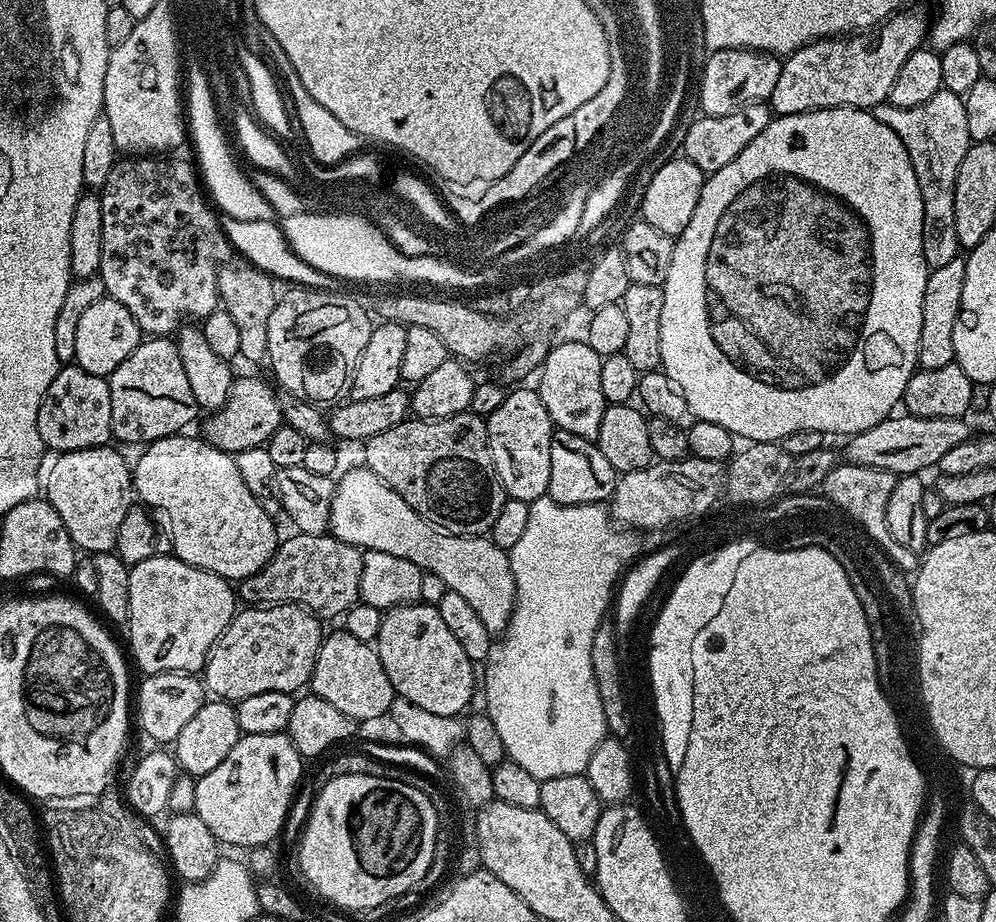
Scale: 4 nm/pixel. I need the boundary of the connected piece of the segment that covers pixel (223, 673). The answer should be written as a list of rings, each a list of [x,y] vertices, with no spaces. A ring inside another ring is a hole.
[[[270,604],[267,606],[244,606],[232,617],[226,630],[208,652],[208,660],[202,669],[202,683],[217,700],[235,702],[251,698],[253,694],[266,694],[269,690],[299,693],[300,687],[312,678],[314,662],[318,658],[320,644],[326,635],[319,616],[301,608],[299,604]]]

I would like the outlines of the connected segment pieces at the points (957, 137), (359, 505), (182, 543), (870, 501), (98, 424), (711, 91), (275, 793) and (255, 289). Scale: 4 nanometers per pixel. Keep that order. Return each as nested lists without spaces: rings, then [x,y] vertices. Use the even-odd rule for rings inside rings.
[[[941,90],[918,106],[903,108],[885,102],[874,106],[870,111],[878,118],[878,122],[890,126],[890,130],[894,130],[894,134],[898,134],[898,138],[902,138],[902,146],[906,146],[906,154],[910,154],[910,162],[914,166],[914,174],[918,178],[918,190],[922,194],[922,254],[926,258],[929,269],[946,266],[946,262],[954,262],[962,252],[955,226],[955,180],[958,178],[959,166],[962,165],[968,148],[974,143],[970,138],[970,129],[966,126],[964,96]]]
[[[359,466],[345,472],[337,479],[335,494],[331,502],[331,522],[329,533],[348,545],[365,551],[374,551],[397,555],[417,564],[424,572],[433,572],[446,582],[449,592],[462,594],[474,610],[478,610],[478,618],[482,618],[486,630],[493,634],[503,633],[512,610],[516,607],[516,579],[508,561],[508,552],[499,548],[487,535],[482,536],[454,536],[442,534],[441,529],[423,519],[407,506],[402,496],[391,490],[376,474],[367,468]]]
[[[177,434],[167,436],[161,440],[156,440],[152,444],[147,445],[143,449],[144,452],[137,460],[134,460],[132,468],[132,487],[135,495],[138,497],[141,505],[147,506],[149,509],[157,510],[161,508],[164,511],[164,516],[168,519],[166,531],[172,538],[172,552],[182,561],[195,568],[201,568],[207,572],[213,572],[221,576],[223,580],[229,582],[239,582],[247,576],[253,576],[254,573],[262,571],[266,566],[266,562],[270,562],[270,558],[276,553],[276,545],[278,543],[278,535],[276,536],[276,528],[273,517],[266,514],[266,510],[258,502],[258,498],[254,498],[254,494],[250,494],[250,489],[246,486],[246,482],[242,482],[242,474],[238,474],[238,466],[233,453],[223,452],[218,450],[214,445],[209,444],[207,440],[199,435],[188,436],[189,434]]]
[[[842,462],[829,472],[820,486],[823,495],[834,506],[837,505],[839,507],[837,509],[842,511],[851,521],[860,525],[879,548],[892,559],[892,563],[900,572],[912,574],[919,568],[919,555],[894,540],[886,520],[886,506],[888,506],[888,499],[890,499],[896,481],[895,473],[890,471]]]
[[[75,366],[61,367],[54,382],[50,382],[50,390],[46,390],[42,398],[42,406],[38,410],[38,434],[42,434],[45,449],[52,451],[53,448],[53,453],[56,454],[108,444],[112,440],[112,419],[110,418],[110,386],[107,379]]]
[[[746,48],[709,51],[699,80],[699,111],[705,116],[721,116],[738,110],[744,104],[767,101],[778,82],[781,57]]]
[[[284,732],[274,734],[241,735],[240,741],[210,770],[210,774],[196,780],[195,813],[221,845],[233,844],[236,848],[255,850],[271,845],[271,840],[284,828],[284,819],[288,816],[288,807],[292,804],[292,795],[300,784],[300,775],[304,772],[305,761],[294,746],[294,742]]]
[[[229,262],[221,268],[218,274],[218,290],[220,291],[220,304],[234,318],[238,326],[240,340],[240,356],[256,364],[267,361],[268,339],[266,330],[270,322],[270,314],[274,314],[274,306],[278,299],[277,281],[267,276],[262,270],[252,267],[247,262]]]

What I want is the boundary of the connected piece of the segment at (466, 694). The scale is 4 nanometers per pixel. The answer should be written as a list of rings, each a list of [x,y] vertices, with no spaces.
[[[417,602],[400,604],[389,608],[382,618],[382,630],[374,647],[386,678],[390,678],[392,691],[399,699],[414,702],[430,714],[459,717],[460,711],[472,700],[472,691],[477,691],[478,676],[472,673],[474,662],[462,650],[458,638],[442,622],[439,607]]]

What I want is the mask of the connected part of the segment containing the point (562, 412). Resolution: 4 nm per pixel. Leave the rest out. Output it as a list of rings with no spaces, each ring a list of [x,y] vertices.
[[[561,339],[551,349],[547,349],[546,355],[539,365],[540,384],[538,391],[546,410],[550,414],[553,425],[561,432],[578,434],[578,438],[586,438],[595,441],[598,434],[598,426],[602,426],[602,414],[606,407],[606,401],[602,394],[602,357],[594,354],[588,344],[582,342],[566,341]]]

